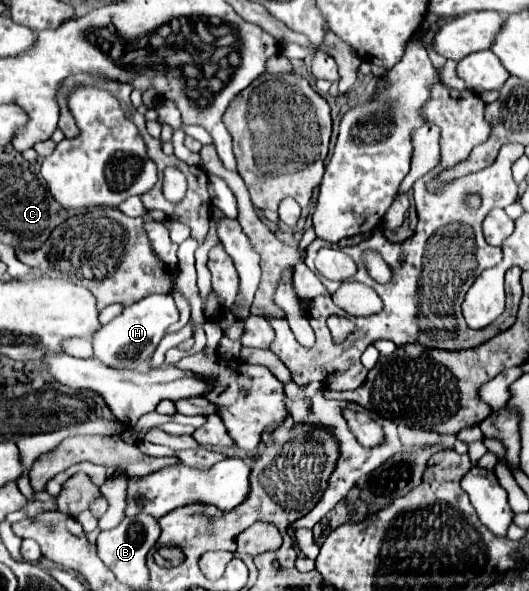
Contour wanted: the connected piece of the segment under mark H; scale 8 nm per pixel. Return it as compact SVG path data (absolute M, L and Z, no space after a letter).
M149 295L133 305L129 305L119 317L103 325L93 335L93 349L95 359L103 361L105 365L111 365L115 369L139 369L155 351L159 341L163 339L163 333L169 325L179 321L179 309L173 301L173 297L167 295Z

